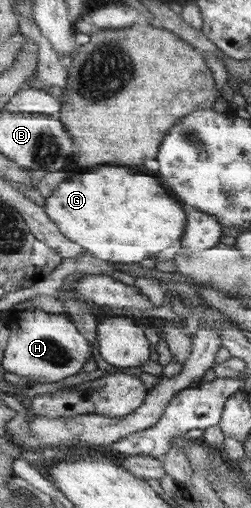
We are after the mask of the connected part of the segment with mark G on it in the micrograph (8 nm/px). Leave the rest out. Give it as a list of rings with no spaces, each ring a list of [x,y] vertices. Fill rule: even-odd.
[[[97,166],[89,172],[73,174],[69,180],[59,184],[53,196],[45,199],[44,207],[65,236],[81,244],[93,256],[110,263],[143,262],[175,242],[180,242],[184,250],[207,250],[215,248],[223,238],[223,225],[216,216],[194,206],[179,204],[155,176],[137,174],[127,166]]]

